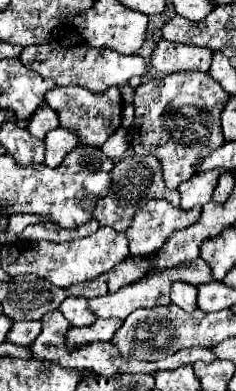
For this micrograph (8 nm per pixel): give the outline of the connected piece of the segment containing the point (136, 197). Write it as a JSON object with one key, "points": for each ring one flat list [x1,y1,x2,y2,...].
{"points":[[126,155,122,157,114,169,112,169,112,183,108,189,108,195,104,195,96,209,94,209,94,219,104,227,112,227,114,231,124,233,126,227,130,225,130,221,134,219,136,211,142,209,146,205,146,201,152,199,166,199,168,203,172,203,174,207,180,205,180,193,174,189,166,189,166,185,162,183,162,169,158,167,158,159,154,159,152,155,142,157,142,155]]}

